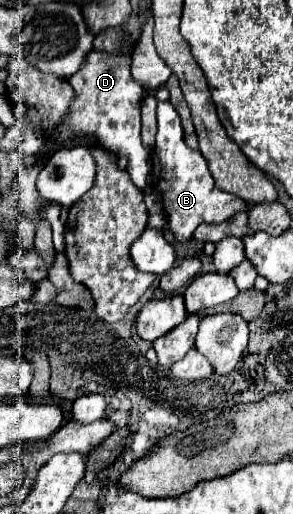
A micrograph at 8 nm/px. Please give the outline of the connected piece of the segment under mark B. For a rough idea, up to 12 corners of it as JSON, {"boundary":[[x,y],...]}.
{"boundary":[[158,102],[152,178],[168,232],[190,240],[246,202],[216,188],[186,146],[180,116]]}

